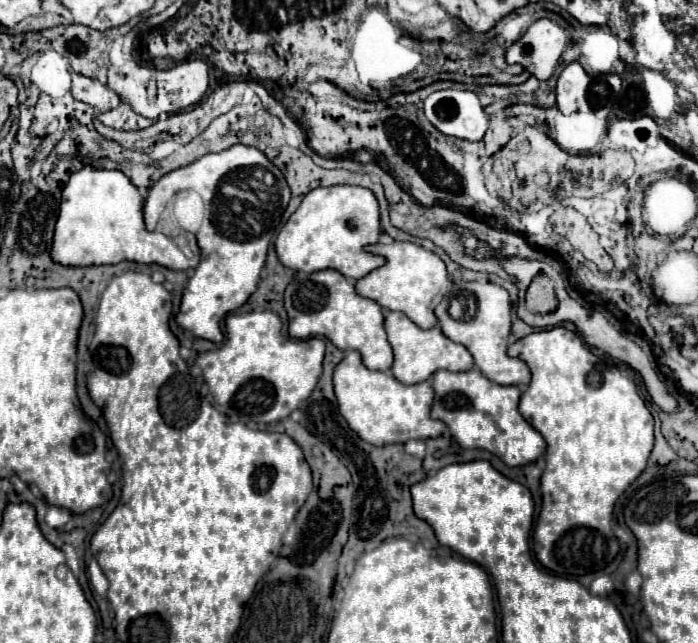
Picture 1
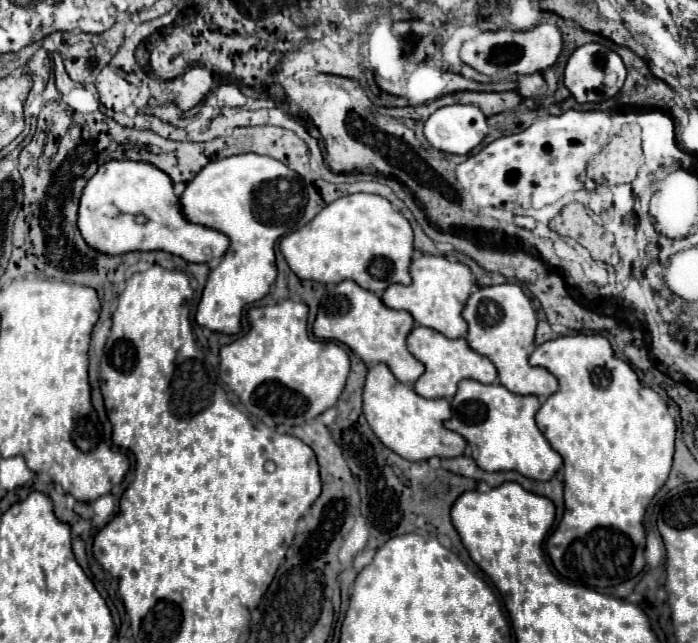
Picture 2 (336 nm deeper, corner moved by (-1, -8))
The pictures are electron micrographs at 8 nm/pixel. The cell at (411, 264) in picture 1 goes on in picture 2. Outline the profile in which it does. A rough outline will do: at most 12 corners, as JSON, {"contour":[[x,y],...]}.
{"contour":[[416,254],[412,284],[382,302],[446,338],[462,338],[472,294],[468,266]]}

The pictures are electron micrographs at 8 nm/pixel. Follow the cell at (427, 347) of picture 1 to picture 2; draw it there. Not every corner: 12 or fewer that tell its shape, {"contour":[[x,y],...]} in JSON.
{"contour":[[414,326],[408,352],[426,368],[414,382],[424,398],[456,394],[462,378],[492,384],[486,356],[464,338]]}

